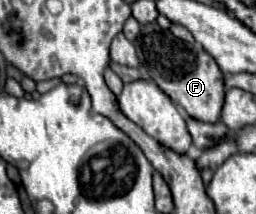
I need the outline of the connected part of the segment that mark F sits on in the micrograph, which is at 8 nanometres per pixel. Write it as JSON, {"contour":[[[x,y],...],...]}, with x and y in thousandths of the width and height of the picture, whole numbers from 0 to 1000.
{"contour":[[[617,103],[555,112],[547,159],[523,196],[555,308],[586,364],[750,551],[789,570],[852,570],[875,486],[875,355],[836,271],[773,206],[688,178],[664,140],[633,140]]]}

